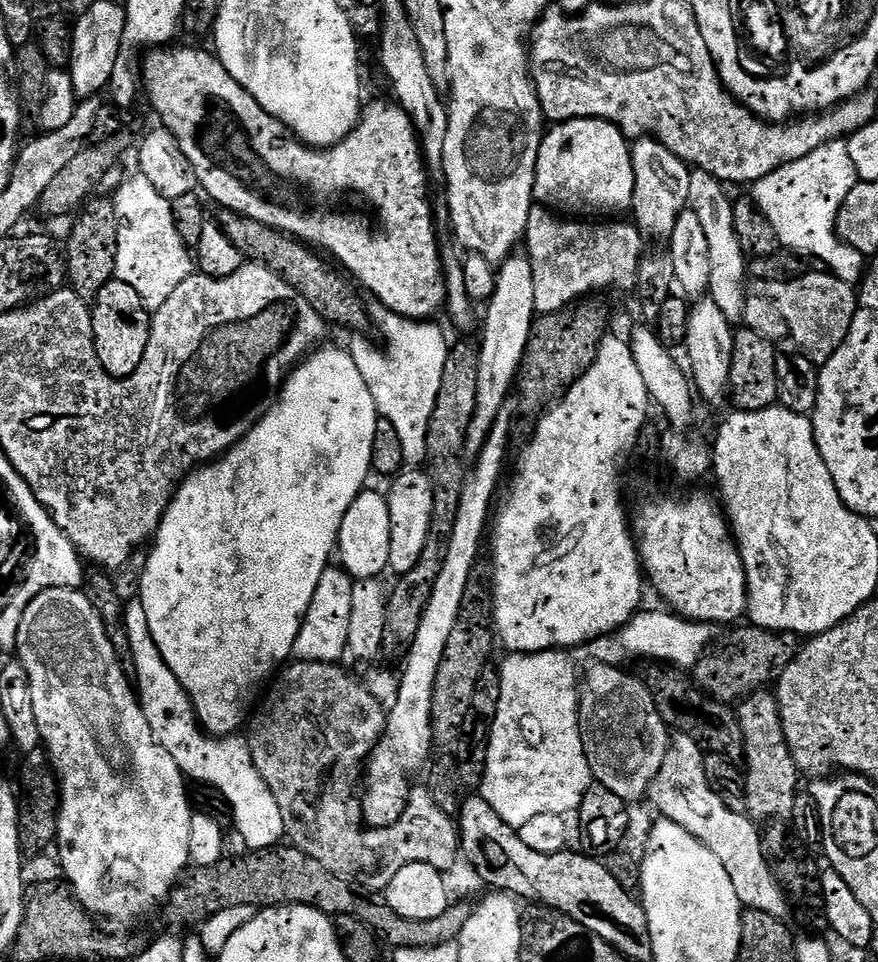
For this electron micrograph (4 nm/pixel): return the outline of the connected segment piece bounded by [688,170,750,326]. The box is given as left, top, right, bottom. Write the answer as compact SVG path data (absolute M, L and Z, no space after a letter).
M693 171L690 178L689 205L694 206L702 227L709 242L710 282L707 293L728 319L728 323L736 326L743 321L744 303L744 276L749 275L750 264L746 253L738 242L738 234L734 228L734 200L728 197L729 189L716 177L708 172Z

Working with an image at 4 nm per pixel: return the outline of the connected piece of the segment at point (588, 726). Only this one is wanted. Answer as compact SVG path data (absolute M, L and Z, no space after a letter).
M597 662L588 673L582 676L580 693L580 730L584 733L584 749L592 779L606 786L606 790L618 794L618 798L635 802L649 795L654 778L662 770L674 739L668 724L662 718L647 683L643 679L635 680L623 667Z

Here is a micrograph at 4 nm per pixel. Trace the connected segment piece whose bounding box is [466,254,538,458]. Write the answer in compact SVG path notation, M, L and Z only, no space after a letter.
M513 254L499 265L496 276L496 289L487 301L488 321L483 321L484 342L479 345L480 370L478 372L478 406L474 422L466 438L468 456L475 458L486 446L490 430L500 413L505 411L508 395L512 392L512 383L517 383L522 365L528 355L528 343L532 337L532 323L538 315L534 298L534 270L527 255Z

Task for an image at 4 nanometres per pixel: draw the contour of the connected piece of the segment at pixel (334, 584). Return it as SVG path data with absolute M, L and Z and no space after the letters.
M329 566L322 574L322 582L314 592L304 626L294 642L292 656L296 660L335 664L345 659L350 638L350 616L354 607L354 577L343 566Z

